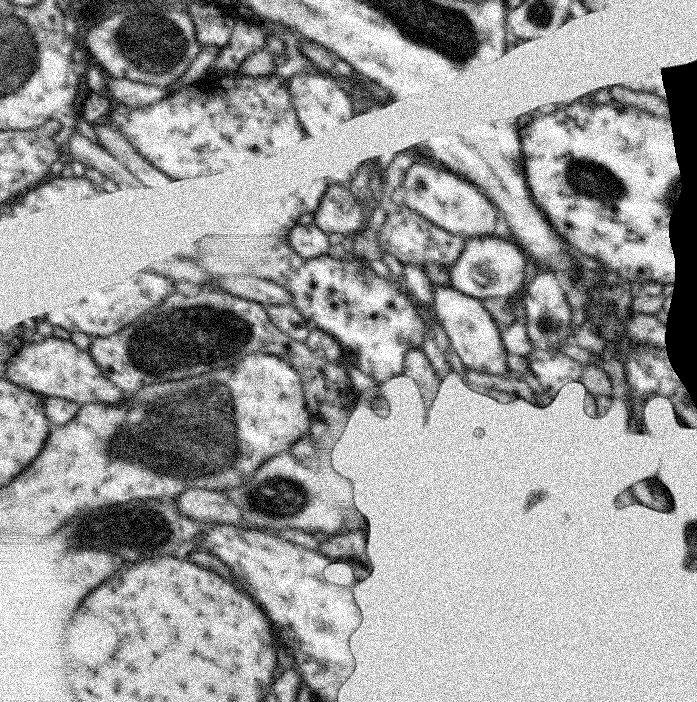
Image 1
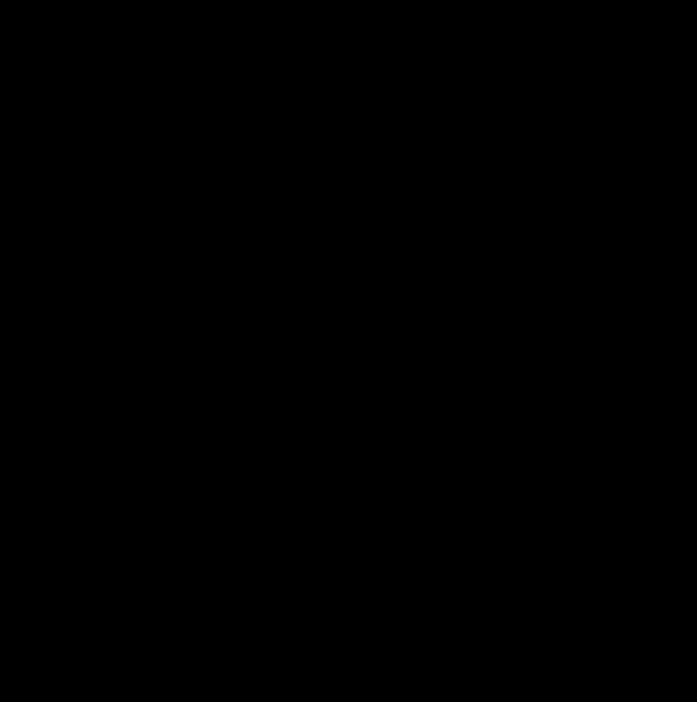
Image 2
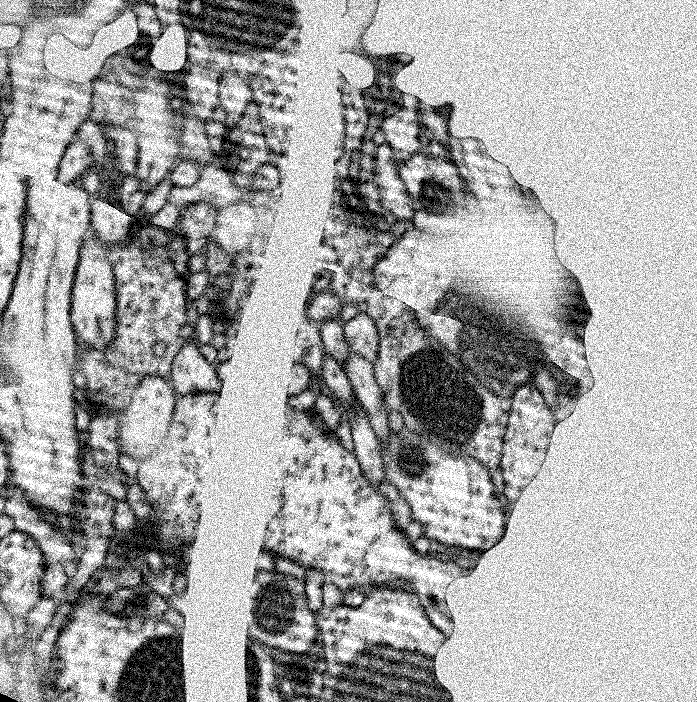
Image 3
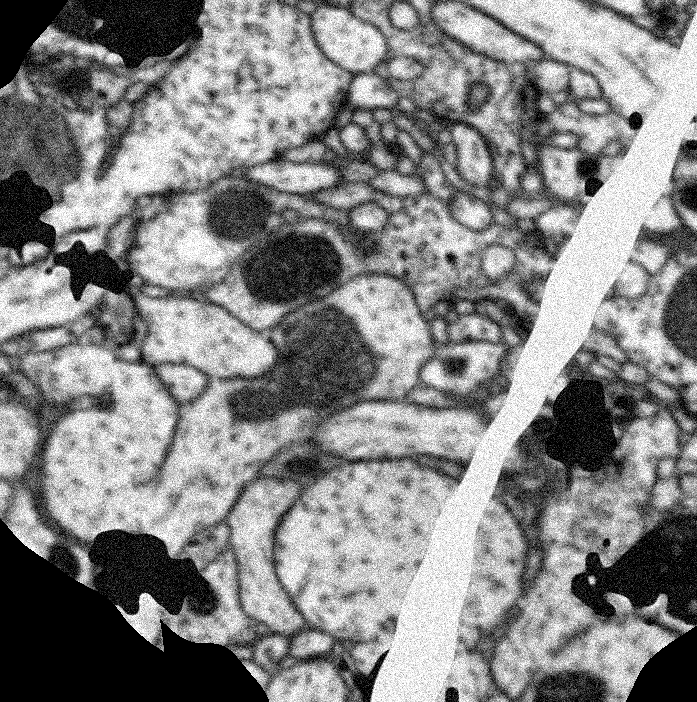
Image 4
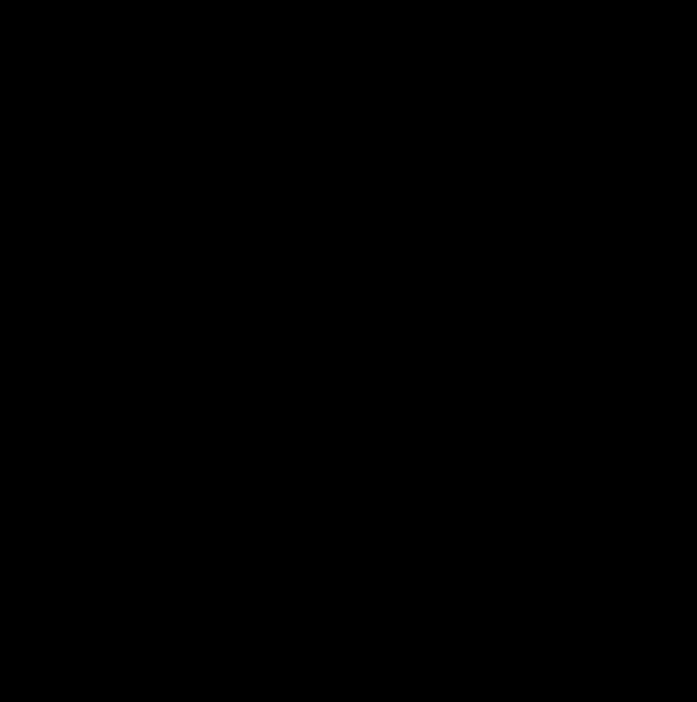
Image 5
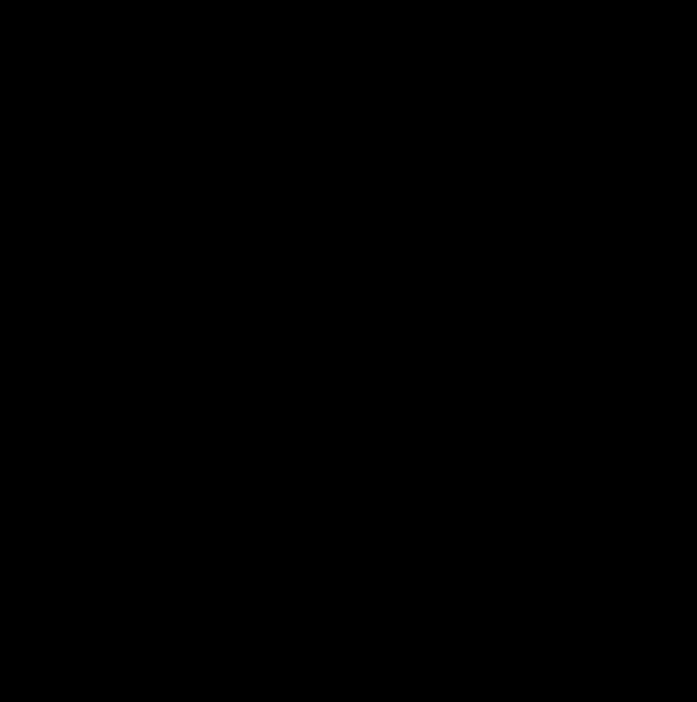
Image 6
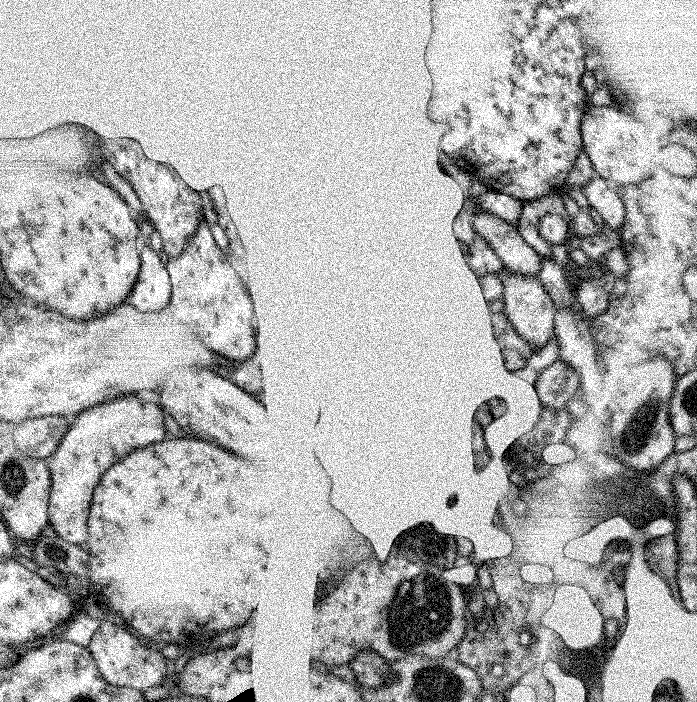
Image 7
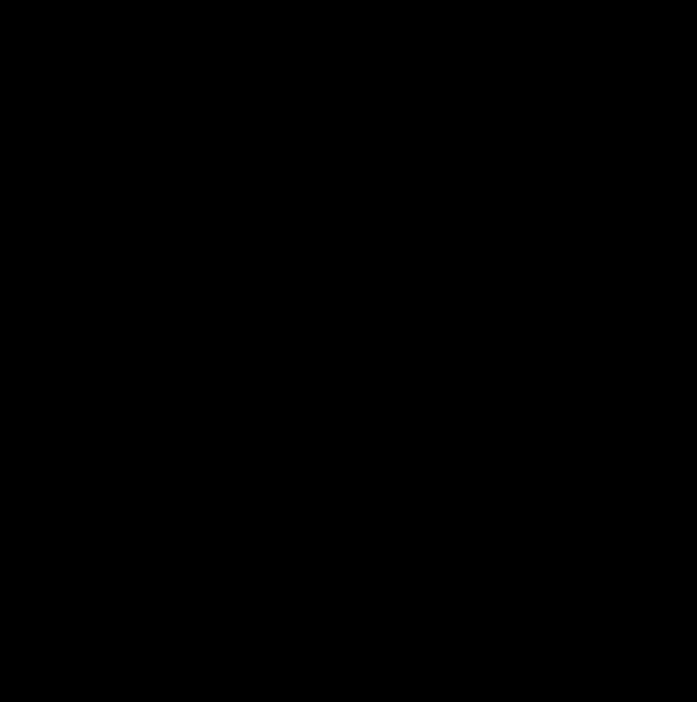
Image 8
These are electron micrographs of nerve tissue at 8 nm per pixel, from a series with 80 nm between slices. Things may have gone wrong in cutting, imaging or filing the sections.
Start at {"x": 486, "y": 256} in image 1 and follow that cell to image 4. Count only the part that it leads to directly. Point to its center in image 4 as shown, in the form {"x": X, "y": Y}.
{"x": 547, "y": 75}

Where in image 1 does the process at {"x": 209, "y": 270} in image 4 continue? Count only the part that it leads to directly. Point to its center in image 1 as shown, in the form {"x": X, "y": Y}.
{"x": 103, "y": 297}

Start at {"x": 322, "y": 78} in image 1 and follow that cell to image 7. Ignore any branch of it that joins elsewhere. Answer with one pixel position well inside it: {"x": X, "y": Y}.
{"x": 614, "y": 140}

